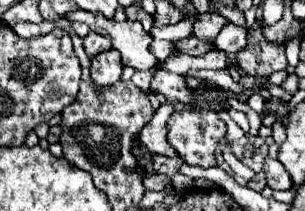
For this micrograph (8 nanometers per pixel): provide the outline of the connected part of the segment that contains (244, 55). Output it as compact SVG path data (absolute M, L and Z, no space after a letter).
M263 24L247 26L247 44L235 56L237 66L253 78L269 78L273 72L287 70L285 44L267 42L263 38Z

